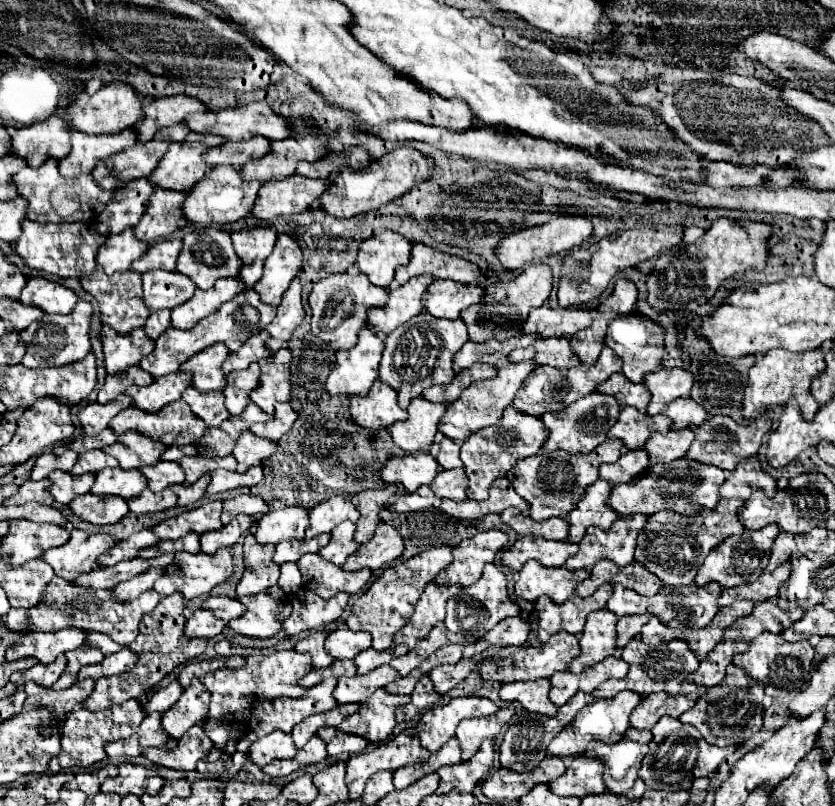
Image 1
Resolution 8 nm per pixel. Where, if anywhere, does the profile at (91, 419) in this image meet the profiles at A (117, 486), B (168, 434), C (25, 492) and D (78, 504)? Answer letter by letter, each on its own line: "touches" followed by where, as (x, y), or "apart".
A: apart
B: touches (118, 414)
C: apart
D: apart

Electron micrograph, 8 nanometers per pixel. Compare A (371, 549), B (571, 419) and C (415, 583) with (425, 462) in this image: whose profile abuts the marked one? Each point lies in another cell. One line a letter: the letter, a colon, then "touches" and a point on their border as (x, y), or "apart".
A: apart
B: apart
C: apart

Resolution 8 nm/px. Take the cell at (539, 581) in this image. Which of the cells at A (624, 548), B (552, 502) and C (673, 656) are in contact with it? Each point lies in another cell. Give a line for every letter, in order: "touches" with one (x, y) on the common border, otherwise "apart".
A: touches (575, 569)
B: apart
C: apart

